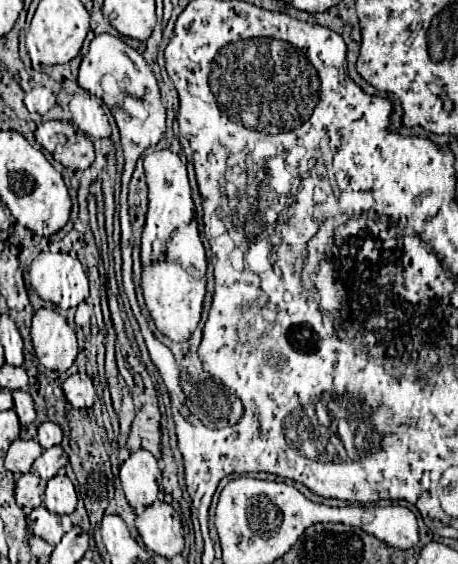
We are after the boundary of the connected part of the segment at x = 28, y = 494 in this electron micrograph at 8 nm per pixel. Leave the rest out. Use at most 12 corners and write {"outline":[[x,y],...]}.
{"outline":[[32,472],[16,480],[16,504],[38,508],[44,482]]}

